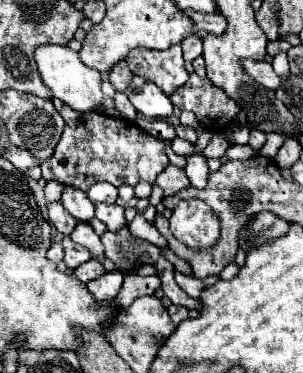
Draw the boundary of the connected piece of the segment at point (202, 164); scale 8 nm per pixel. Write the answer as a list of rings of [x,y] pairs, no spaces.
[[[201,154],[189,156],[189,158],[187,158],[185,172],[187,172],[187,178],[189,178],[191,186],[195,186],[195,188],[205,188],[205,184],[207,184],[207,174],[209,174],[205,156],[201,156]]]

